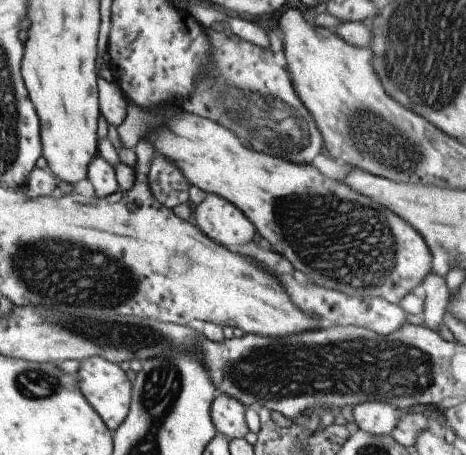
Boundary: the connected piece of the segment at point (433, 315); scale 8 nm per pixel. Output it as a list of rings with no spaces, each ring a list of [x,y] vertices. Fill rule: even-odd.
[[[432,270],[423,278],[425,302],[420,317],[428,329],[436,332],[442,322],[442,315],[448,304],[448,290],[444,276],[434,274]]]

